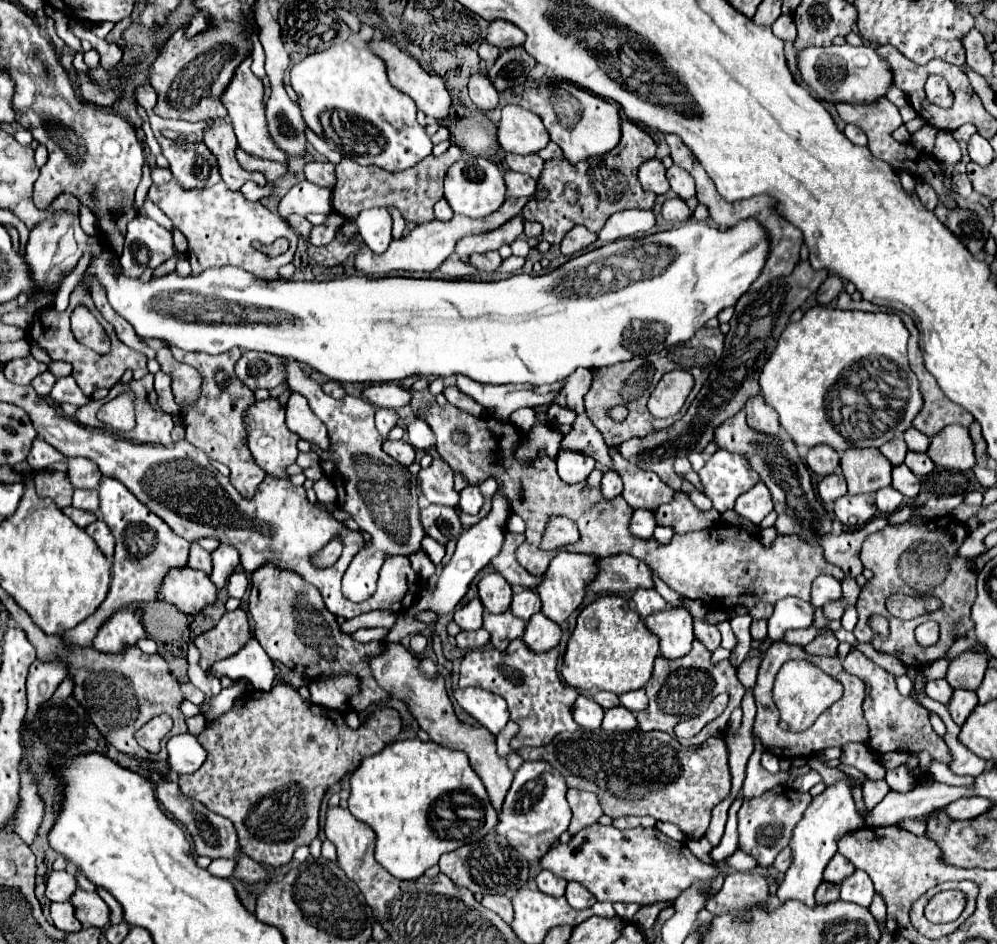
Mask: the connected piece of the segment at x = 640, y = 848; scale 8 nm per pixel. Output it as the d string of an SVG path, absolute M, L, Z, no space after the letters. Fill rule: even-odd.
M600 823L582 829L568 843L552 847L540 863L544 869L566 881L584 883L584 887L592 891L598 901L634 901L638 905L676 899L692 883L700 879L710 881L718 873L714 867L700 863L690 853L686 843L672 841L656 829L636 827L620 831L612 825L604 827Z

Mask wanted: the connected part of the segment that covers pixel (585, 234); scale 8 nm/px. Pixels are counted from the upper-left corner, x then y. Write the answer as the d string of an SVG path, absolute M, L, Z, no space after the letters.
M574 227L574 231L570 231L570 235L566 235L566 239L562 241L562 253L564 255L574 255L586 247L590 247L594 241L598 239L596 233L590 233L586 227Z

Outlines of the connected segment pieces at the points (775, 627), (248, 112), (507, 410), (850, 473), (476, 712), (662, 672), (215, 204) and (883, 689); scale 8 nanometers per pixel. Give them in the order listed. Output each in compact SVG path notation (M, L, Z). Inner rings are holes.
M786 597L776 603L774 615L768 619L768 639L772 643L782 641L790 629L810 627L814 623L814 605L798 597Z
M248 57L238 67L234 79L230 81L230 87L226 87L226 91L222 95L222 103L228 109L228 115L230 115L230 121L234 125L234 133L238 137L238 145L242 151L246 151L252 157L284 163L288 159L288 155L272 141L272 137L268 133L266 113L264 113L264 87L262 87L262 81L250 71L250 63L252 63L252 59Z
M456 375L458 389L472 399L476 399L482 407L492 409L496 419L508 419L512 411L518 407L542 407L554 404L554 397L562 388L562 382L546 387L534 387L534 385L486 385L478 383L474 379L468 379L466 375Z
M846 449L840 457L840 467L848 483L848 493L876 493L890 485L890 461L878 449Z
M466 687L454 691L458 705L468 711L474 719L478 719L490 733L500 733L508 723L508 707L506 701L482 687Z
M700 641L692 643L692 651L680 659L666 659L666 657L656 657L654 663L654 671L652 671L652 679L646 683L646 695L650 699L650 705L638 713L638 725L642 731L664 731L672 737L674 735L674 723L678 723L680 719L686 717L686 711L690 711L688 703L702 703L702 695L718 695L718 693L728 693L730 695L730 703L726 707L726 711L722 713L722 717L714 719L710 725L706 725L704 737L720 737L726 733L728 727L728 719L732 709L740 707L740 701L744 697L744 687L738 681L736 675L736 667L730 661L720 661L718 665L714 665L710 661L712 651L708 651Z
M172 179L164 185L152 185L148 199L158 205L172 219L174 227L180 229L188 239L186 257L192 265L192 273L202 273L206 267L236 265L262 279L280 279L278 269L294 259L298 245L298 235L294 229L280 215L268 211L262 203L244 199L240 191L230 191L222 181L204 189L182 189ZM276 237L286 237L290 241L290 249L284 255L268 257L252 245L256 239Z
M852 649L846 659L842 661L844 671L860 677L866 685L866 697L862 703L864 709L864 717L870 725L870 745L874 749L878 749L882 765L886 769L894 769L898 765L908 765L910 771L920 777L928 773L928 767L932 761L942 761L942 763L950 763L950 751L946 747L946 743L934 733L930 719L928 719L928 709L918 705L916 701L912 701L910 697L902 697L896 691L896 683L894 683L894 675L884 671L882 667L878 667L876 663L872 663L864 653L860 653L858 649Z

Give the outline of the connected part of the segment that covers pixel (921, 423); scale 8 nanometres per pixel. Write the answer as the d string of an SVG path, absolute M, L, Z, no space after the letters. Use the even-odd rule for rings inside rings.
M902 317L902 319L910 321L908 323L908 331L910 331L908 359L910 359L912 371L916 373L916 377L920 381L920 393L922 393L922 399L924 399L924 407L916 415L914 427L928 437L934 437L940 429L944 429L950 423L960 423L962 427L970 427L974 417L964 407L946 399L942 395L940 387L936 385L936 379L926 371L926 367L922 363L922 353L920 353L920 347L918 347L918 329L916 329L914 321L910 317Z

